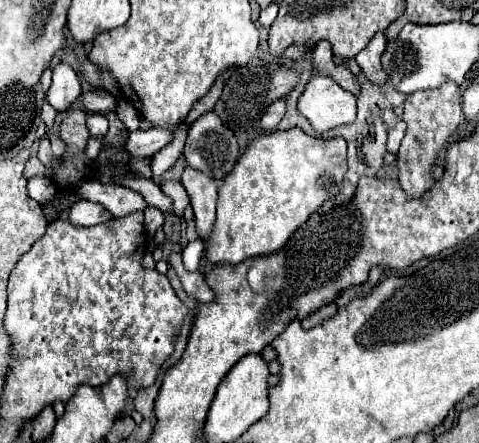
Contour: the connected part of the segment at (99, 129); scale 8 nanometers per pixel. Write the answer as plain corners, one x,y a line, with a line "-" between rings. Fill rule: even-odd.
90,113
88,115
88,131
92,137
104,137
108,131
108,119
104,115

